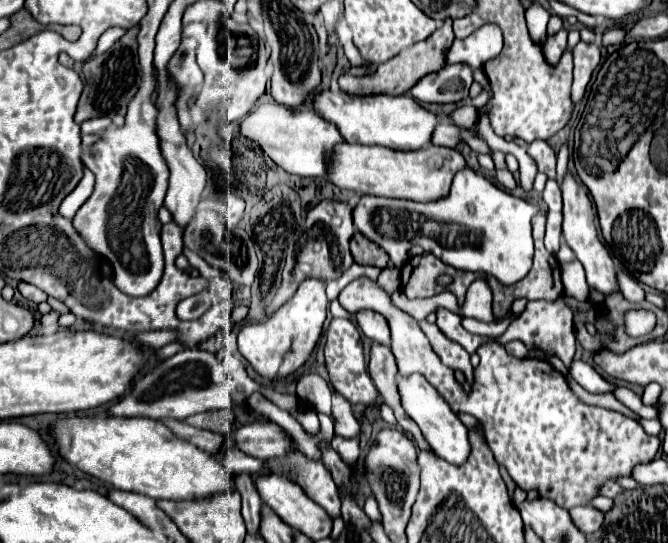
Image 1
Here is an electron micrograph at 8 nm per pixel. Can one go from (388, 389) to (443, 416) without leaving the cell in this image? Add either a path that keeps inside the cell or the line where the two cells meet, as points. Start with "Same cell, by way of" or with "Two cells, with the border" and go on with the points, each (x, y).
Two cells, with the border (399, 375), (397, 375), (397, 383), (402, 404), (408, 416), (420, 427), (424, 438), (432, 447), (433, 452)

